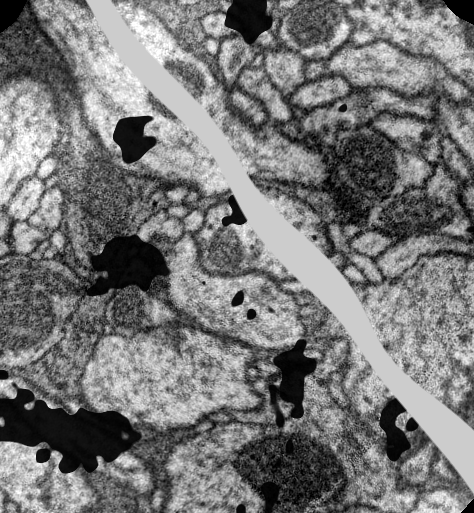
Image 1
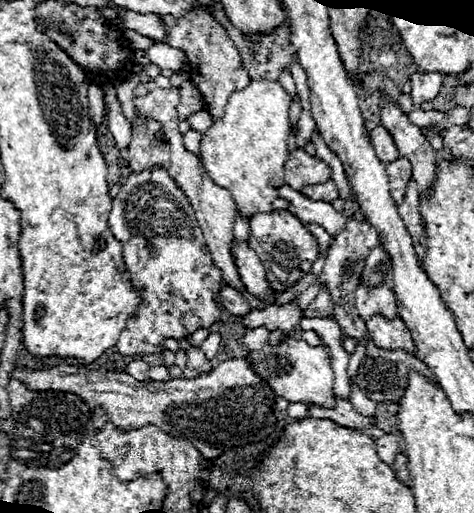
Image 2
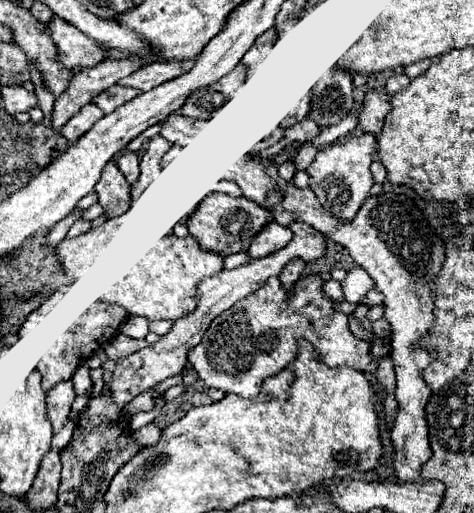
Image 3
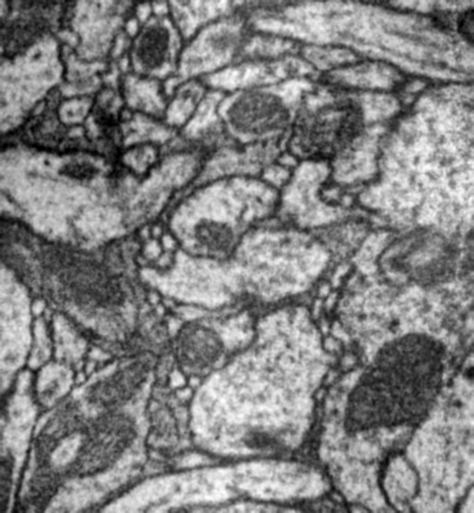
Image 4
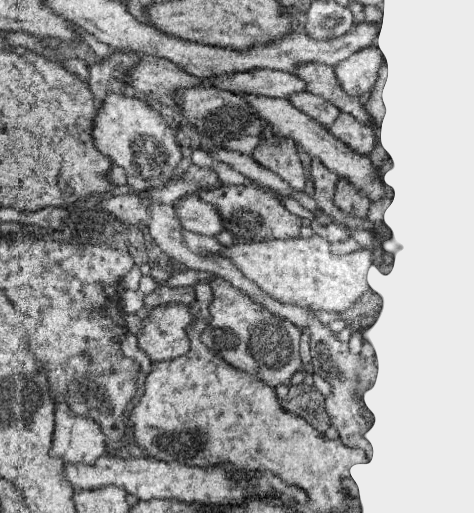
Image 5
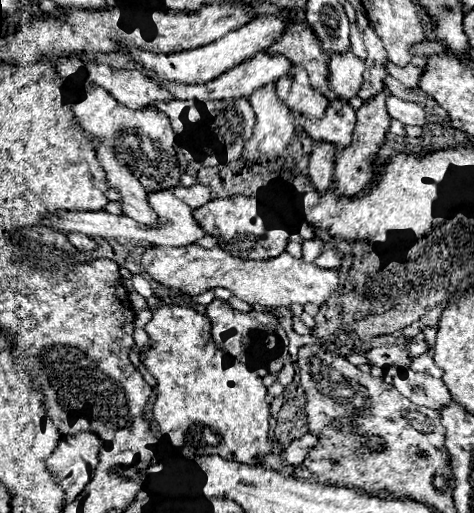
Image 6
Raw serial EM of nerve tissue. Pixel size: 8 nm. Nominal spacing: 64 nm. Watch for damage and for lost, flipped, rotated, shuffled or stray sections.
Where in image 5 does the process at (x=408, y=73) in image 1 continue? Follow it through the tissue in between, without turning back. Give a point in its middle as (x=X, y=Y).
(x=320, y=80)

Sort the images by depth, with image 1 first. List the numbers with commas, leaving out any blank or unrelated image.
1, 4, 6, 5, 3, 2

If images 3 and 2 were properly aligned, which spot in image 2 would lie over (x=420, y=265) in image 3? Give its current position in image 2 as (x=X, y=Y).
(x=199, y=423)

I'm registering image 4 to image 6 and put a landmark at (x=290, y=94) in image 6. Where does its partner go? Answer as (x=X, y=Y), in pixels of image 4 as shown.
(x=185, y=106)

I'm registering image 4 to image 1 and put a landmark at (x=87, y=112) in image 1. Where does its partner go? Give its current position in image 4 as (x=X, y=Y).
(x=34, y=236)

